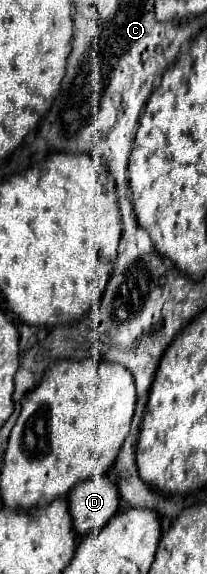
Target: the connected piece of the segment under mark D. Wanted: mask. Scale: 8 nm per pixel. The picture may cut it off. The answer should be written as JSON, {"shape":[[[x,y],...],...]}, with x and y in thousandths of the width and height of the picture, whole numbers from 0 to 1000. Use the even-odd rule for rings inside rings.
{"shape":[[[512,828],[377,841],[329,862],[329,894],[348,897],[357,925],[377,932],[483,925],[560,894],[570,876],[580,862],[560,845]]]}

